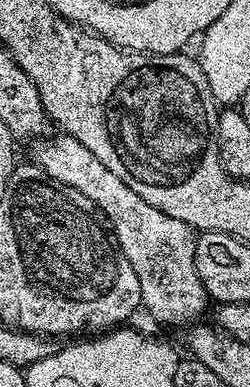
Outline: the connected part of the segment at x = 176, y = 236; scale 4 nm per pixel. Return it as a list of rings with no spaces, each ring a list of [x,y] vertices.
[[[59,135],[53,141],[45,140],[40,150],[34,157],[35,164],[45,169],[51,177],[66,183],[66,187],[74,187],[74,191],[82,191],[86,199],[90,199],[100,210],[105,222],[110,226],[110,232],[116,238],[116,244],[130,259],[130,267],[134,267],[134,275],[138,275],[138,287],[140,288],[140,304],[160,325],[192,325],[204,313],[204,304],[209,304],[210,298],[206,287],[202,287],[202,279],[198,279],[196,270],[196,239],[197,230],[191,229],[182,219],[170,219],[158,207],[150,207],[142,195],[130,191],[126,183],[106,163],[98,160],[94,154],[78,139],[67,135]]]

